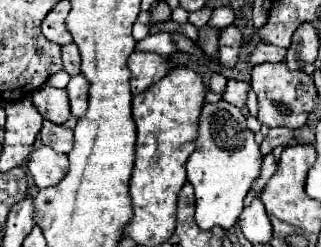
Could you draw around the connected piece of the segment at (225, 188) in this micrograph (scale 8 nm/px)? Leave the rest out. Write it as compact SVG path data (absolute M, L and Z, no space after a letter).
M226 101L204 103L194 145L196 149L188 157L186 171L196 193L196 223L200 229L212 229L216 225L230 229L244 209L244 197L260 175L260 147L242 111Z

